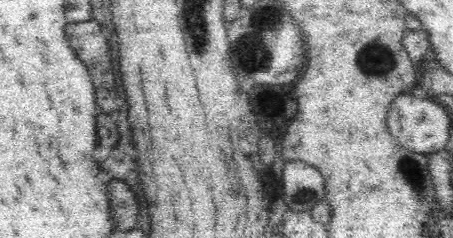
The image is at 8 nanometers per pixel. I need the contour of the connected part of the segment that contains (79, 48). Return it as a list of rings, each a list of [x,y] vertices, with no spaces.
[[[95,20],[67,24],[65,37],[77,57],[85,64],[94,83],[96,106],[99,112],[118,110],[117,83],[111,72],[109,47],[101,34],[102,27]]]

